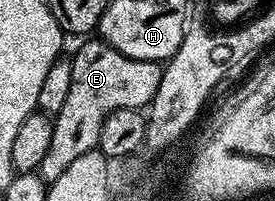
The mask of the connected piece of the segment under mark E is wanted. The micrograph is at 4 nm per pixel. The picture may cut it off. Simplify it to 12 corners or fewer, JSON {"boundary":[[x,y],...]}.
{"boundary":[[102,39],[75,57],[53,143],[50,183],[96,148],[118,109],[150,106],[163,65]]}

